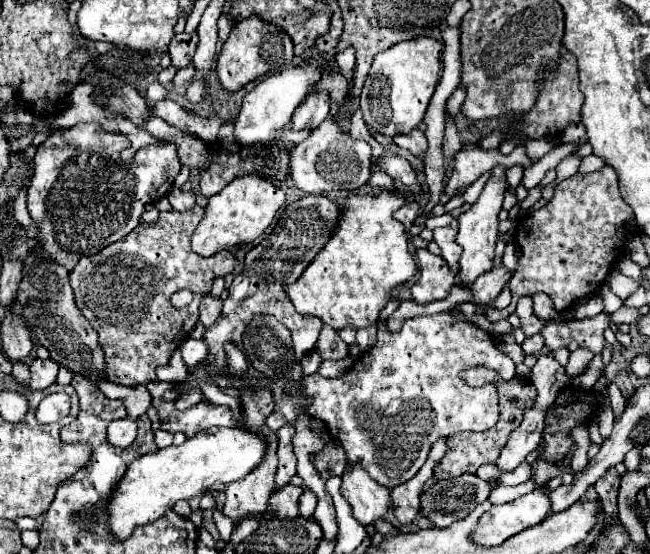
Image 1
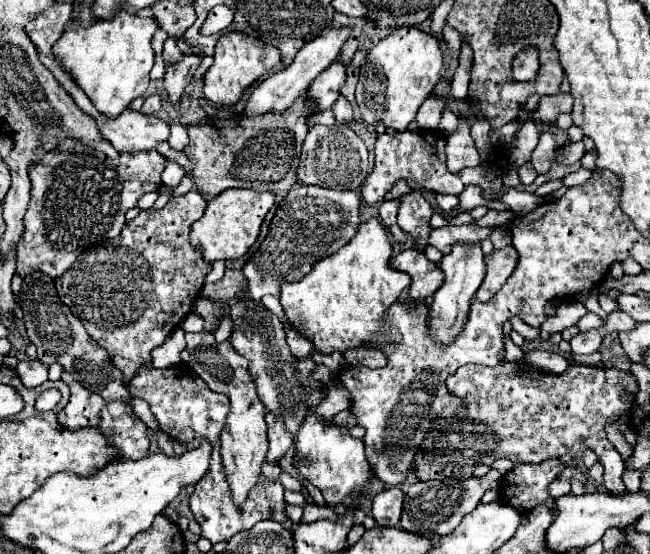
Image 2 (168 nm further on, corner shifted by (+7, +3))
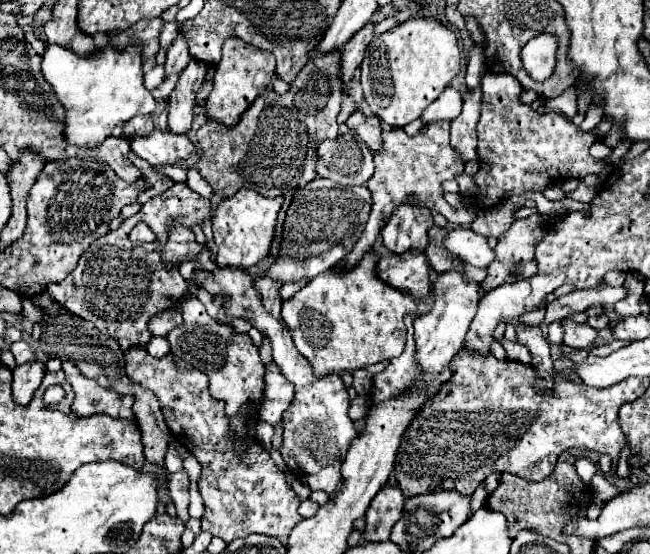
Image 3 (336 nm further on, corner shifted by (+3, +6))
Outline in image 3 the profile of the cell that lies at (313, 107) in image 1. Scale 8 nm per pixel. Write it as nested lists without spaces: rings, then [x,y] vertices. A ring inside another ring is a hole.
[[[375,23],[365,25],[365,29],[361,29],[361,33],[357,33],[357,37],[353,37],[353,41],[349,41],[343,49],[341,49],[341,65],[339,65],[339,79],[343,89],[347,89],[349,81],[353,79],[355,69],[361,65],[363,61],[363,53],[369,45],[369,41],[373,39],[373,27]]]

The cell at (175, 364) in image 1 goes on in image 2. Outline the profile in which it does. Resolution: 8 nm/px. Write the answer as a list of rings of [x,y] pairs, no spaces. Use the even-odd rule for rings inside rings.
[[[177,328],[177,332],[173,332],[173,336],[169,336],[169,340],[165,340],[165,344],[157,346],[153,350],[151,356],[151,364],[153,368],[169,368],[181,362],[179,354],[185,348],[185,332],[181,328]]]

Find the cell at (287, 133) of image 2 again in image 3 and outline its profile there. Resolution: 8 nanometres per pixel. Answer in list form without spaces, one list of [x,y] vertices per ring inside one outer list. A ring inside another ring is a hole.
[[[339,51],[329,53],[325,57],[317,57],[317,61],[311,63],[311,67],[303,67],[295,81],[291,83],[291,89],[285,95],[277,95],[275,91],[267,89],[261,93],[249,109],[241,115],[237,125],[227,127],[217,123],[215,119],[207,119],[203,127],[197,131],[199,141],[199,161],[195,163],[195,169],[201,173],[201,177],[213,187],[213,191],[225,199],[237,193],[237,189],[253,189],[267,197],[283,195],[287,189],[297,189],[307,185],[307,181],[315,179],[315,163],[317,163],[317,145],[323,139],[337,137],[337,113],[341,109],[341,81],[337,79],[337,61]]]

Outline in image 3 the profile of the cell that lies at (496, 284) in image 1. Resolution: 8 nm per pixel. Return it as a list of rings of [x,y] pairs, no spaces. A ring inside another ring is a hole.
[[[531,215],[529,219],[527,217],[525,219],[517,219],[509,227],[509,231],[499,239],[499,243],[495,247],[495,259],[487,267],[487,277],[481,283],[481,289],[485,293],[489,293],[497,285],[503,285],[503,283],[509,283],[509,281],[517,281],[517,279],[523,279],[523,277],[531,277],[533,273],[537,273],[535,245],[537,245],[537,237],[541,237],[543,231],[545,231],[545,221],[541,219],[541,215]]]

